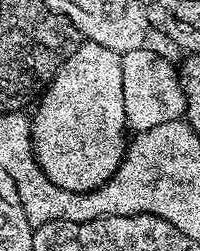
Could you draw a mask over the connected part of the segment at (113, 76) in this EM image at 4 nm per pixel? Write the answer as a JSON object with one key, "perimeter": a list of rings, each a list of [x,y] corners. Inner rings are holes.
{"perimeter":[[[85,40],[63,62],[33,110],[33,153],[43,174],[63,190],[96,192],[115,174],[127,147],[121,53]]]}

